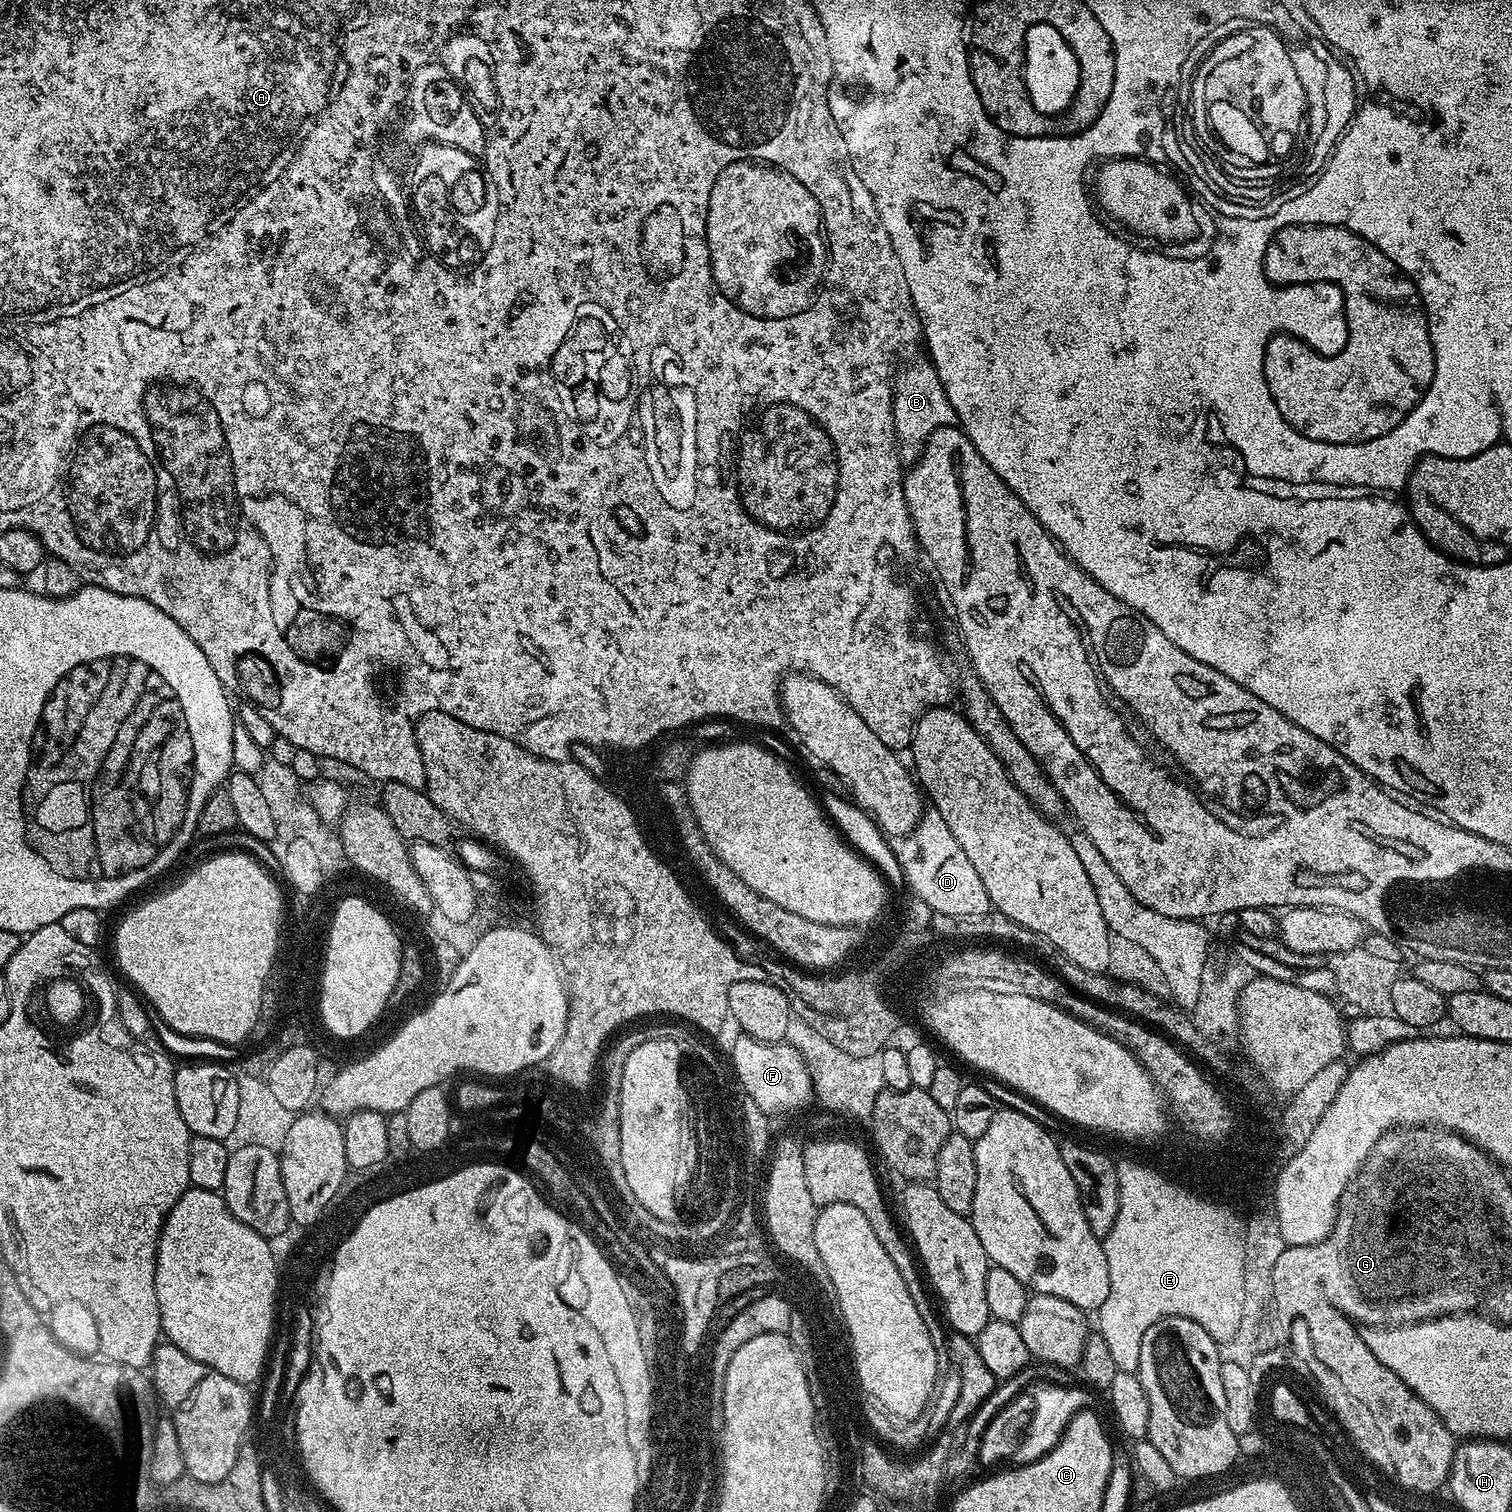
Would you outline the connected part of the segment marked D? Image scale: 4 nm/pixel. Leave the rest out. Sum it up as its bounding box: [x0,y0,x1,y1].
[898,810,992,918]

